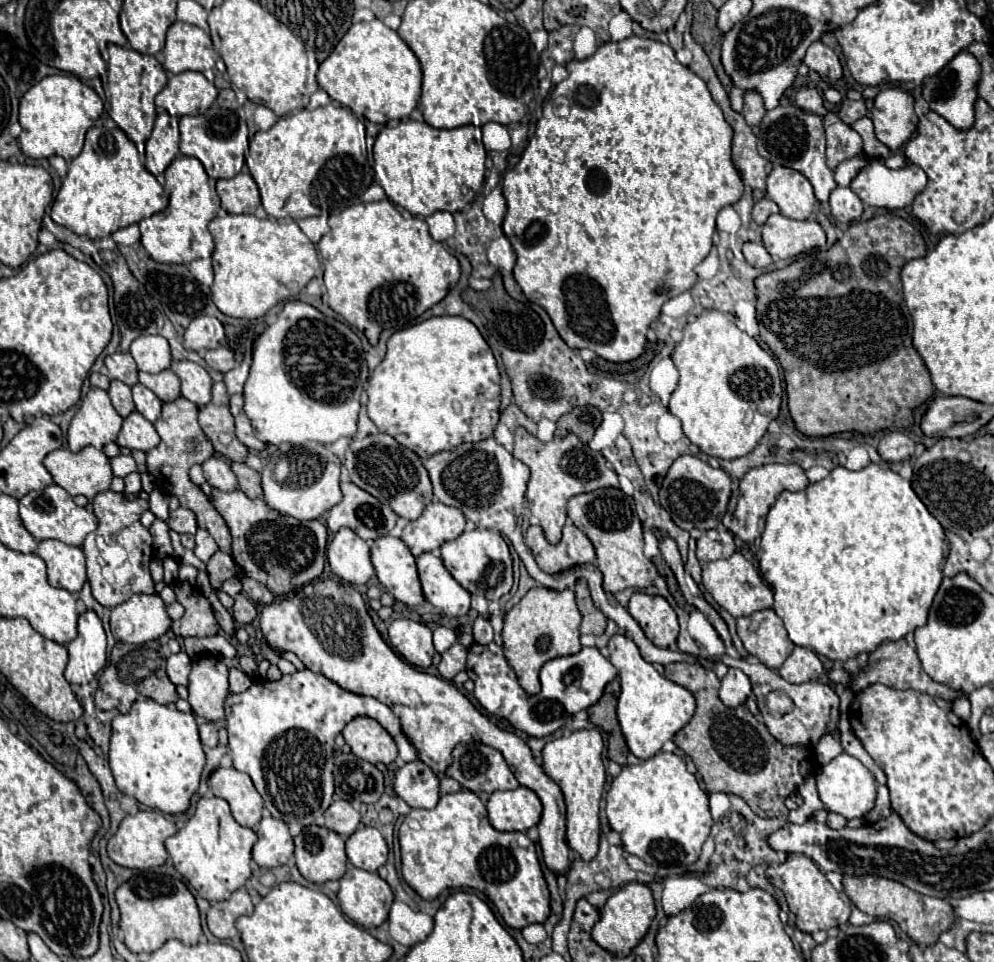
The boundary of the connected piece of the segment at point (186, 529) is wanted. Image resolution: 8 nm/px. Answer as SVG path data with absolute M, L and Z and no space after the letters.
M179 507L175 511L169 513L169 527L173 531L177 531L179 535L181 533L189 533L189 535L195 535L197 531L197 519L195 519L195 513L191 509L185 509L185 507Z

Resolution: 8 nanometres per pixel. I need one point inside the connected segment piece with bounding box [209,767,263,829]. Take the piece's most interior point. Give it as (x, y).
(236, 788)

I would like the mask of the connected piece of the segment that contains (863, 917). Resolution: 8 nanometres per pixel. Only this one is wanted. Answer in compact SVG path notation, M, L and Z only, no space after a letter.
M845 875L843 877L843 889L847 893L847 897L855 903L849 923L851 925L865 925L871 923L873 917L875 919L891 919L895 921L915 943L923 943L923 945L935 945L939 935L943 931L949 931L953 921L955 921L955 913L951 909L951 905L939 897L929 897L929 895L921 895L911 891L909 887L885 879L885 877L873 877L873 875L863 875L863 877L851 877Z

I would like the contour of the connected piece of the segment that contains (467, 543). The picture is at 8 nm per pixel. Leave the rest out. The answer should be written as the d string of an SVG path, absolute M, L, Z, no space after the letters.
M473 529L461 533L457 539L447 541L441 547L441 559L447 571L473 595L483 595L485 599L499 599L511 591L513 585L513 565L511 553L499 531L493 529Z

